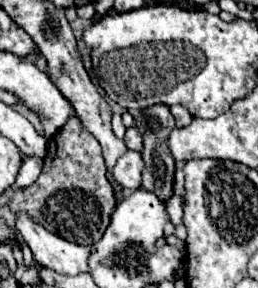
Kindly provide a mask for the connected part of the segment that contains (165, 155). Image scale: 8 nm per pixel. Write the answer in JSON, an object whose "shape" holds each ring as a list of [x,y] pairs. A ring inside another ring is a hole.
{"shape":[[[166,104],[144,108],[136,118],[138,130],[144,136],[144,174],[142,188],[154,190],[162,200],[168,200],[174,184],[174,158],[166,150],[166,134],[174,128],[174,116]]]}

